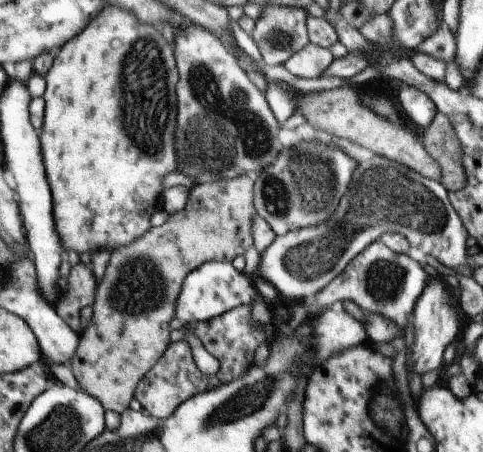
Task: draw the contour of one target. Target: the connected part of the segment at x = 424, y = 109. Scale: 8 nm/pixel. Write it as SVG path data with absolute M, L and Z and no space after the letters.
M404 84L399 87L397 92L397 101L399 107L403 109L400 112L406 115L407 119L425 130L431 123L434 115L437 113L434 103L420 89Z

